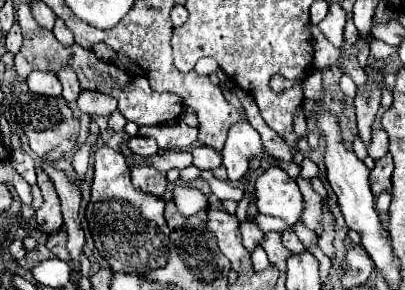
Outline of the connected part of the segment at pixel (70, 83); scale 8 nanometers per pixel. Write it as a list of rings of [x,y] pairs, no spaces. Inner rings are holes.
[[[68,67],[68,69],[64,69],[64,71],[60,71],[58,73],[58,79],[60,79],[60,83],[62,83],[62,97],[66,99],[66,103],[72,103],[72,101],[76,101],[78,99],[78,95],[80,95],[80,83],[78,83],[78,79],[76,79],[76,73]]]

